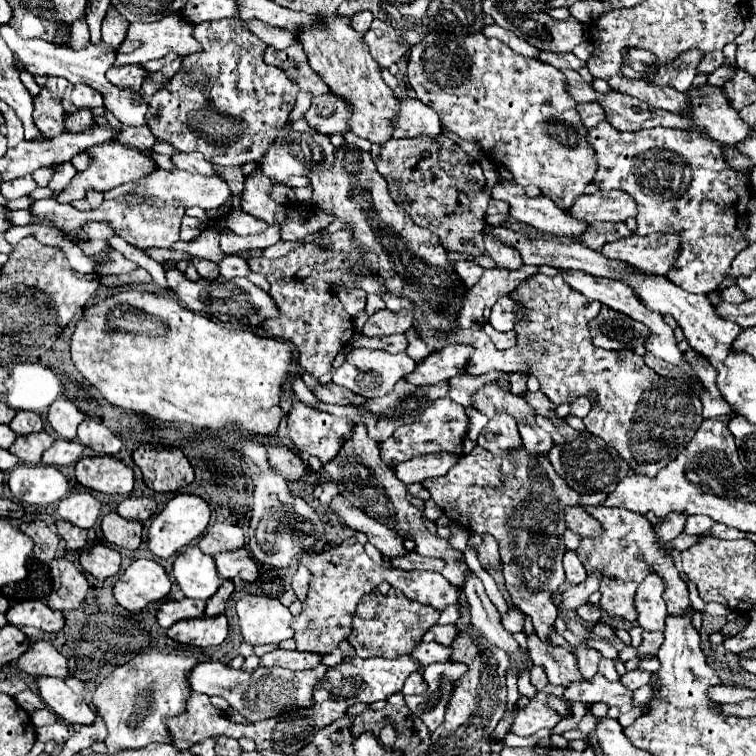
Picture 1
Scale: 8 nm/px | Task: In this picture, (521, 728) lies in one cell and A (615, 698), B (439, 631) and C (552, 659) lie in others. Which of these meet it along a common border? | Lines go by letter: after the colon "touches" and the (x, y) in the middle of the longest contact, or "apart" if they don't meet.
A: touches (566, 696)
B: apart
C: touches (559, 684)

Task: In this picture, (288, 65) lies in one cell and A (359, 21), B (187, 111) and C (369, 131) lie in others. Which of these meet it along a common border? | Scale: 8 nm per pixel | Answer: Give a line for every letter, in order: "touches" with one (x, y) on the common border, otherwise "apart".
A: apart
B: touches (279, 69)
C: touches (312, 67)

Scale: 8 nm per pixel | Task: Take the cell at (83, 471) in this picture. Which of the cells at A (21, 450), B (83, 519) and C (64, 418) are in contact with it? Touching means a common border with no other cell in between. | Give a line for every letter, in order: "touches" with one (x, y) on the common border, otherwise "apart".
A: apart
B: touches (88, 489)
C: apart

